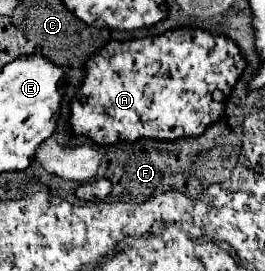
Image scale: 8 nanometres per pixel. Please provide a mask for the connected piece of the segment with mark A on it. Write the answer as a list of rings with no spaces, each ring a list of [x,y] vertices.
[[[176,28],[160,36],[110,42],[102,52],[98,52],[98,56],[94,56],[94,60],[90,60],[84,88],[80,88],[78,98],[72,100],[72,130],[74,134],[90,136],[100,146],[124,140],[134,142],[138,138],[176,140],[202,136],[210,124],[224,116],[226,100],[230,98],[238,78],[244,74],[244,68],[246,58],[234,40],[202,28]]]

